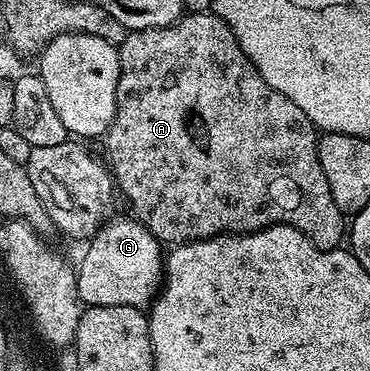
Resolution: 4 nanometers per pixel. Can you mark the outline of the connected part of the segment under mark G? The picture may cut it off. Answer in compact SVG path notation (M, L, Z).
M133 217L109 223L110 220L89 240L86 255L78 265L78 298L93 307L126 304L147 308L157 298L164 279L162 244Z

